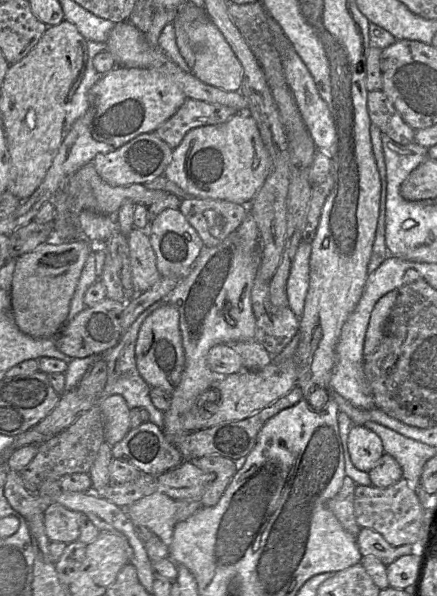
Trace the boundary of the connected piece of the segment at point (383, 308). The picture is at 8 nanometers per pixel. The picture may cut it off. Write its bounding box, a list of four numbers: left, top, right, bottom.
[363,289,398,361]

